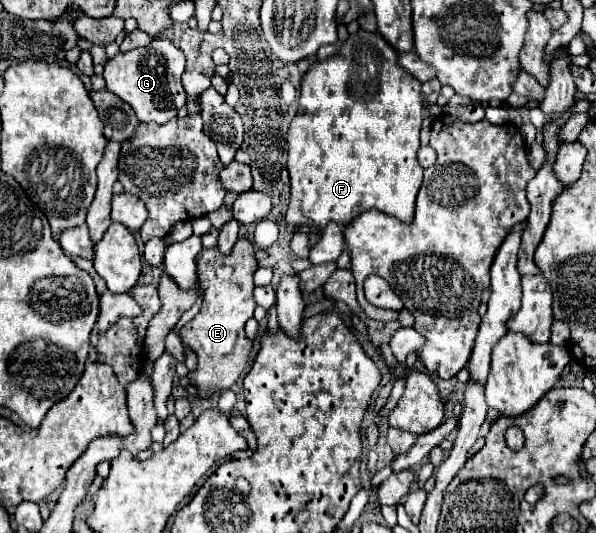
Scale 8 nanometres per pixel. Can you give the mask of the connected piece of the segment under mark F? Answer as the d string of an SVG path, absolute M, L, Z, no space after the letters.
M362 27L348 35L336 55L310 65L302 77L298 113L288 131L286 169L292 179L288 225L296 229L300 223L306 223L310 227L310 243L314 243L328 221L346 225L368 209L398 217L402 223L414 219L414 201L424 171L416 159L422 123L420 87L422 83L398 63L398 51L378 31L372 33Z

